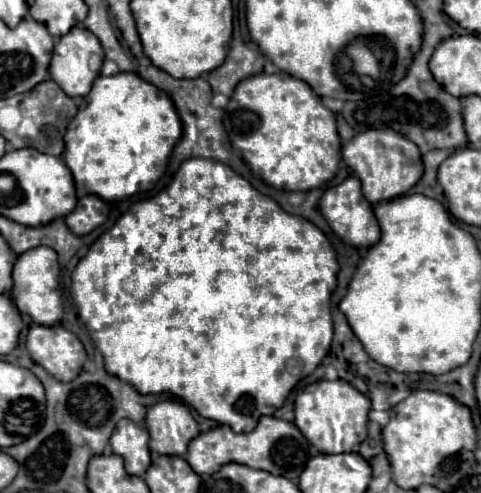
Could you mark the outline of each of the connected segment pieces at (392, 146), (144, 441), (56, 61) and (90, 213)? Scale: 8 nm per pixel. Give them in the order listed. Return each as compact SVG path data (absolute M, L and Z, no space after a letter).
M366 130L356 134L342 146L344 162L362 182L362 194L370 204L392 200L406 194L422 176L422 160L418 146L394 130Z
M120 420L110 438L112 452L124 458L124 468L128 474L144 476L150 466L148 452L148 430L144 426L136 426L132 420Z
M74 26L56 42L50 62L50 77L70 98L88 94L96 78L88 68L92 54L102 54L102 46L86 28Z
M84 196L78 200L76 210L66 216L66 226L76 234L84 236L98 228L108 216L108 204L96 196Z

